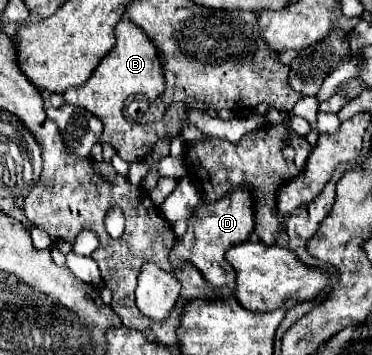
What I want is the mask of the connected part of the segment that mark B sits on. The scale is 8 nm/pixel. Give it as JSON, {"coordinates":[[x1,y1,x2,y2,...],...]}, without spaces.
{"coordinates":[[120,20,114,28,114,36,116,36,114,50,110,50,108,56,100,60,92,76,82,86,66,90,64,100,68,104,90,110,90,114,100,118,104,124,100,142,110,144,116,150,116,154,130,164,134,160,142,160,152,150,158,138,168,134,178,136,180,124,176,122,176,118,172,118,172,122,166,120,166,122,152,122,152,124,134,124,122,116,124,100,134,94,134,86,148,88,148,92,164,92,165,80,162,80,164,76,162,76,162,66,160,66,156,46,152,46,148,36,144,36,144,32,136,24,132,24,130,20]]}

